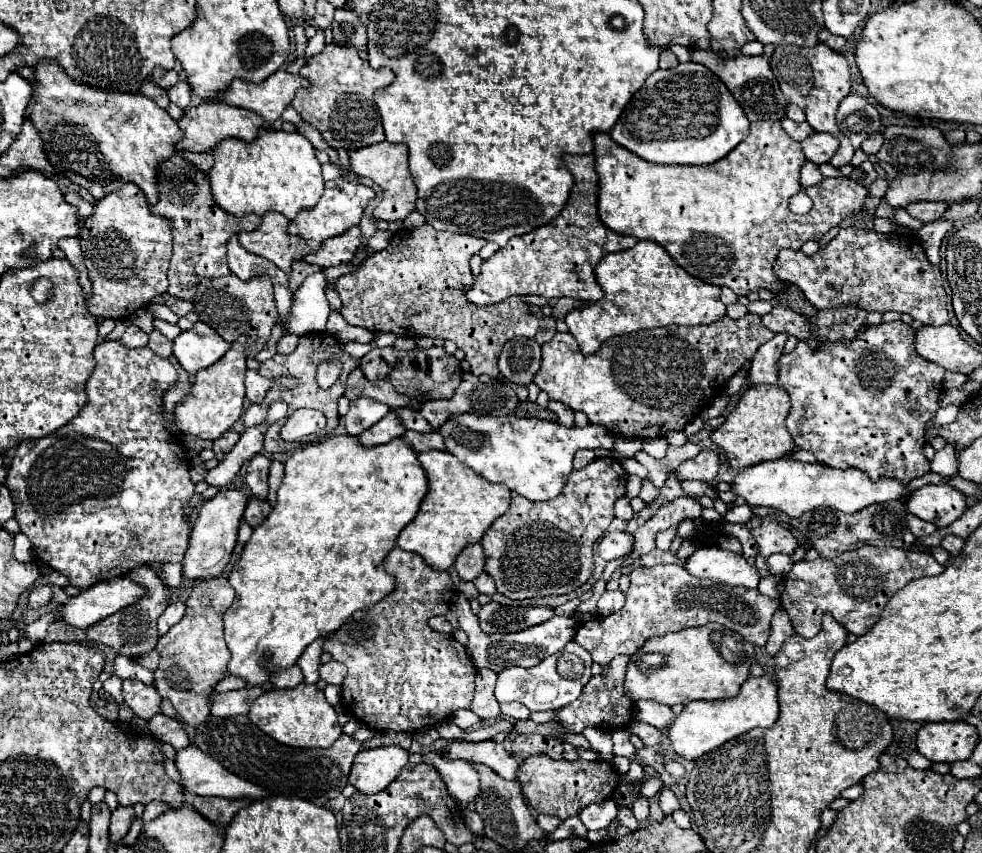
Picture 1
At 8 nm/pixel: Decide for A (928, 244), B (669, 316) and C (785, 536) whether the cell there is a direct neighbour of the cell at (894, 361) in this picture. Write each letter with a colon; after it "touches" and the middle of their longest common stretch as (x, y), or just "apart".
A: apart
B: apart
C: apart

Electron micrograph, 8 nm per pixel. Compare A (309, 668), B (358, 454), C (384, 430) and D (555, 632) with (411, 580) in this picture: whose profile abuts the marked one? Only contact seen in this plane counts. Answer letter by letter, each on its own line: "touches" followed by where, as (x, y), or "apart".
A: touches (321, 644)
B: touches (390, 574)
C: apart
D: touches (470, 659)

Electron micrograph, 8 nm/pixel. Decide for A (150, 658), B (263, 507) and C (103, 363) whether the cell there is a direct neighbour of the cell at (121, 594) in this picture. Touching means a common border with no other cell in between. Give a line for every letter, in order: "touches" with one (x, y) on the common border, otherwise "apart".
A: apart
B: apart
C: touches (104, 580)

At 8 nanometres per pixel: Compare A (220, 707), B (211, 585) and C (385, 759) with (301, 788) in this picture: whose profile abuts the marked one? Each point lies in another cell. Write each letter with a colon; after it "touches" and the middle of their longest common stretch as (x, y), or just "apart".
A: touches (227, 716)
B: touches (203, 720)
C: touches (352, 763)

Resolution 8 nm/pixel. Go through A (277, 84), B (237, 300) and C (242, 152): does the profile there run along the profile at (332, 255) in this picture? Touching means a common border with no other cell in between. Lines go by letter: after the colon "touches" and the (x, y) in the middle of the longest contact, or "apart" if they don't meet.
A: apart
B: apart
C: apart

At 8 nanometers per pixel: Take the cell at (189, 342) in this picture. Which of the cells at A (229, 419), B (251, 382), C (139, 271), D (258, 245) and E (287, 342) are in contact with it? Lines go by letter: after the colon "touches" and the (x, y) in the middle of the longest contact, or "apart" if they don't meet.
A: touches (214, 362)
B: apart
C: apart
D: apart
E: apart

